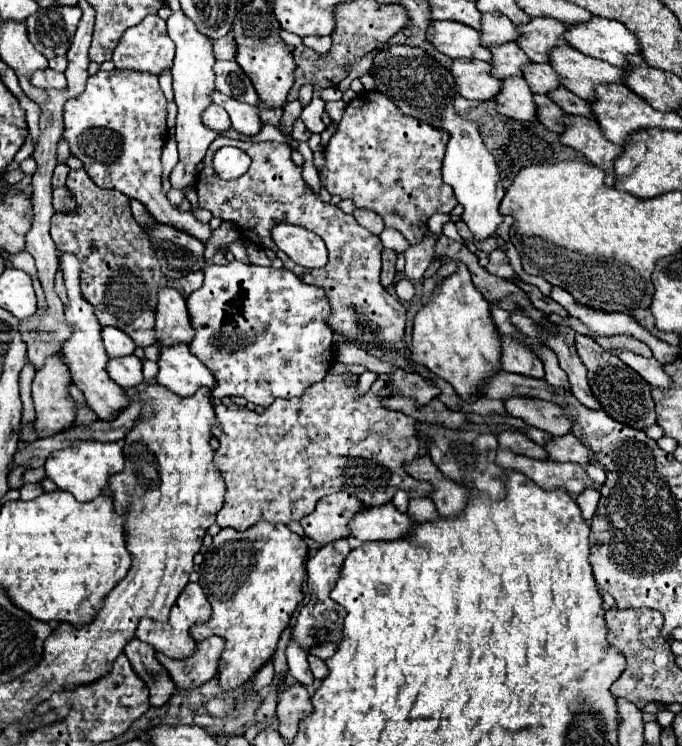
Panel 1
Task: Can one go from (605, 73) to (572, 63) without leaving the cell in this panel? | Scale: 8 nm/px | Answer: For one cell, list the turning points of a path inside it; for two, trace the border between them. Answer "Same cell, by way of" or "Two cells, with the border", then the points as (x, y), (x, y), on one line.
Same cell, by way of (587, 72)

